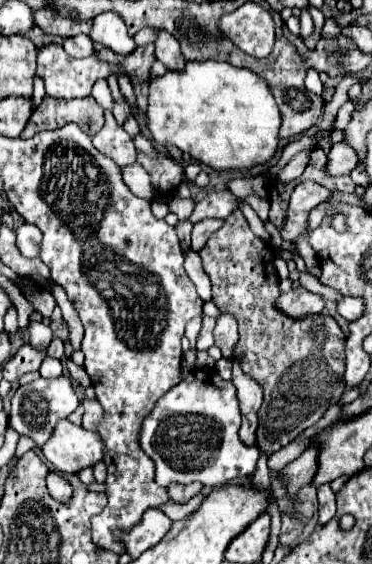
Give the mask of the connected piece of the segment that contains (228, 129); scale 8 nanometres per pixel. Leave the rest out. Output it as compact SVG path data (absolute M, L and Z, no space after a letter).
M219 61L187 63L185 71L167 71L149 83L147 129L161 147L177 145L215 171L243 171L275 157L281 113L265 81L249 69Z

